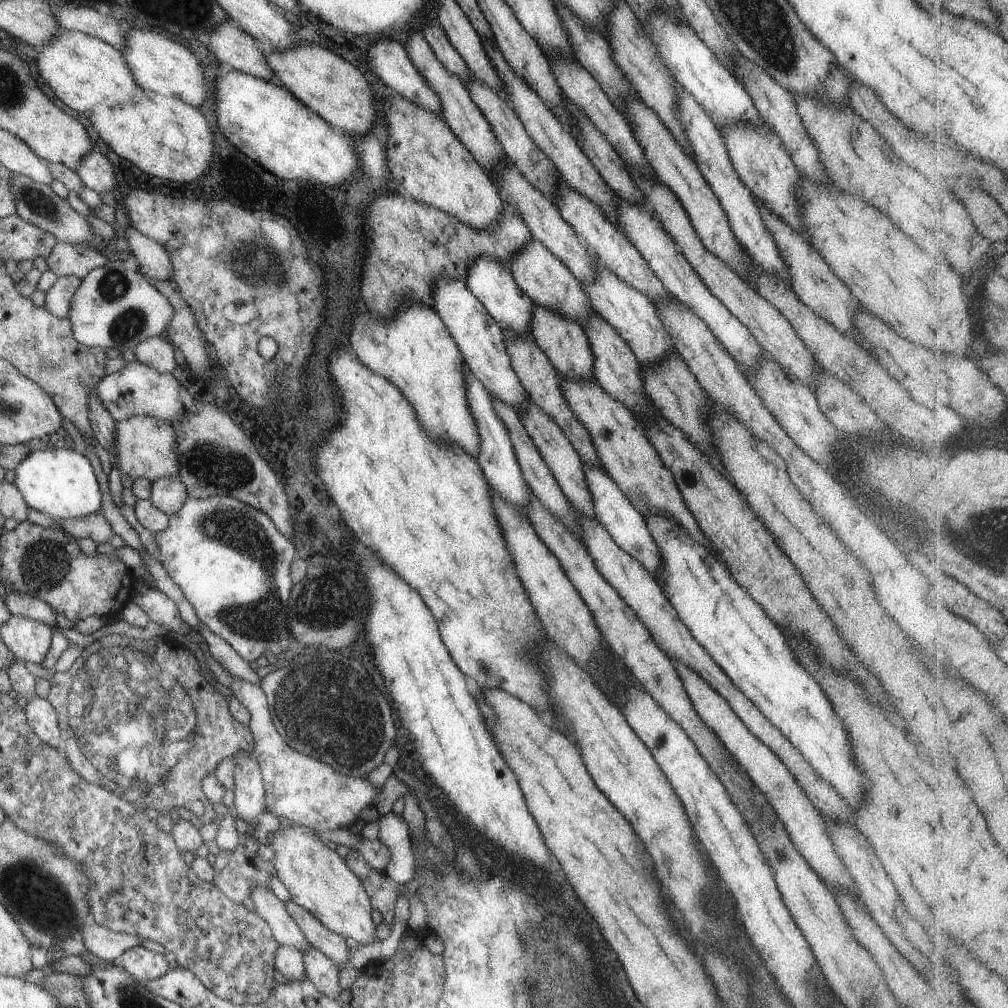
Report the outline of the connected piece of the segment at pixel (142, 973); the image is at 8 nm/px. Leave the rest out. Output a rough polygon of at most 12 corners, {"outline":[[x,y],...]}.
{"outline":[[135,945],[116,960],[139,983],[163,976],[163,954]]}

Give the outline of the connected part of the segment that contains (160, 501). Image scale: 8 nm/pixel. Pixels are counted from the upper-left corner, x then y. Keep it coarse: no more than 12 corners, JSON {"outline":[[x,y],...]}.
{"outline":[[179,477],[150,481],[150,503],[166,515],[188,497]]}

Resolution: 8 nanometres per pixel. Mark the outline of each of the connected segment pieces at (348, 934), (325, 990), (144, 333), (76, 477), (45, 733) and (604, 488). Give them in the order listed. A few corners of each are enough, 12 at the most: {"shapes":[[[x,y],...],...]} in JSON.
{"shapes":[[[311,829],[268,844],[293,903],[358,945],[372,908],[346,862]],[[320,950],[302,954],[304,976],[339,1000],[338,969]],[[109,258],[66,317],[79,344],[133,350],[161,334],[169,301]],[[66,447],[13,468],[29,509],[56,522],[98,512],[90,462]],[[43,697],[24,707],[27,724],[53,748],[60,730],[56,710]],[[581,462],[594,516],[654,576],[643,516],[600,463]]]}

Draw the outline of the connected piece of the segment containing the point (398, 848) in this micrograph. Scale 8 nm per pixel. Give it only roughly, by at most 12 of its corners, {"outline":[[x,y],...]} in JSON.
{"outline":[[392,812],[377,839],[389,849],[384,872],[405,884],[415,872],[407,824]]}

